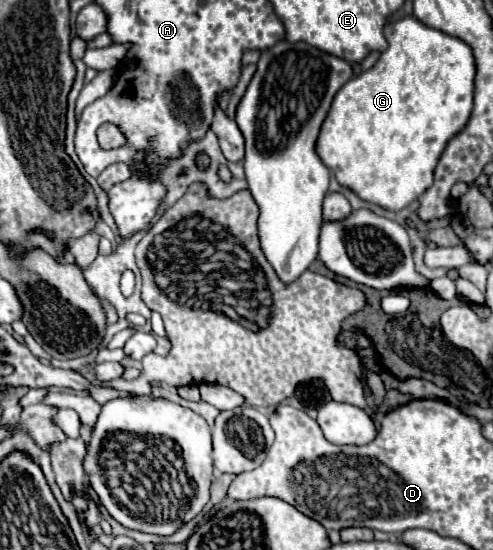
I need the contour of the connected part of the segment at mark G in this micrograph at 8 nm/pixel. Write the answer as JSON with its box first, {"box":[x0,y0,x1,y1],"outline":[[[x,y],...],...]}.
{"box":[316,16,476,212],"outline":[[[414,16],[388,22],[384,26],[384,36],[388,48],[380,54],[378,62],[370,70],[350,78],[334,96],[316,150],[342,186],[348,186],[366,202],[396,212],[420,198],[432,186],[434,168],[444,146],[468,124],[476,64],[472,48],[464,40],[434,30]]]}

